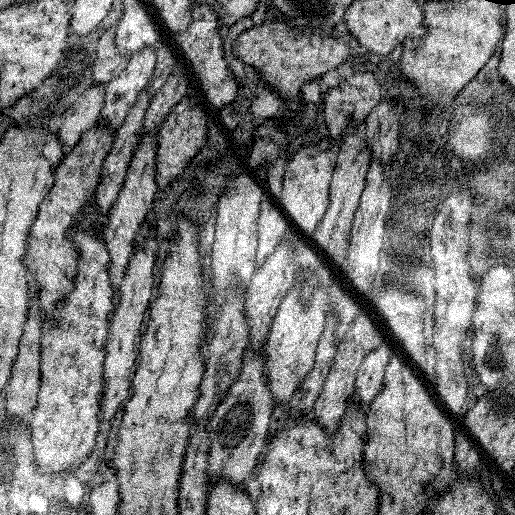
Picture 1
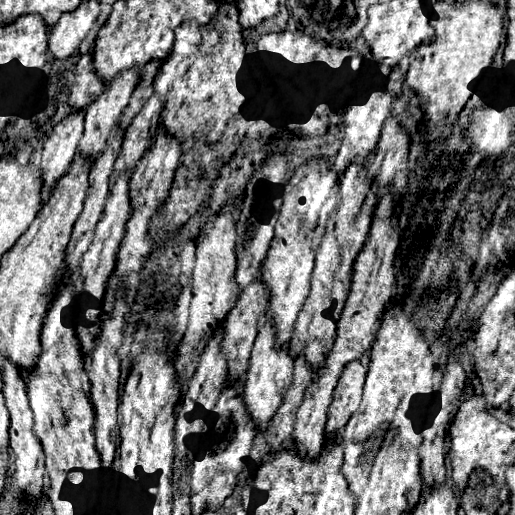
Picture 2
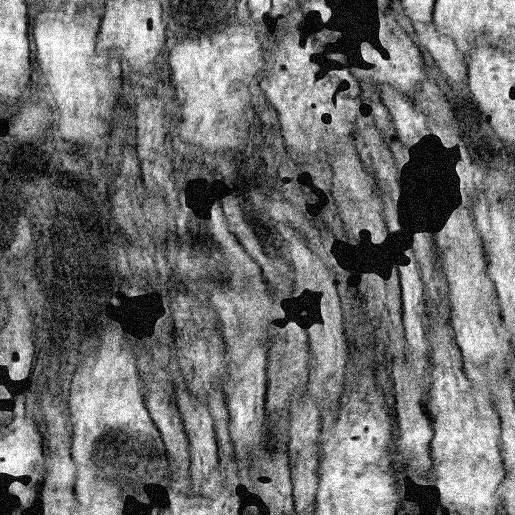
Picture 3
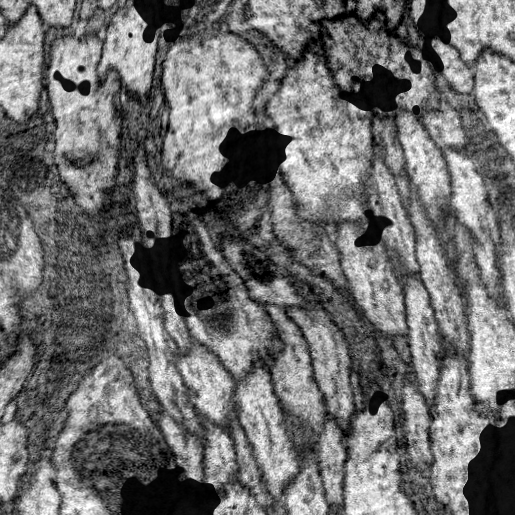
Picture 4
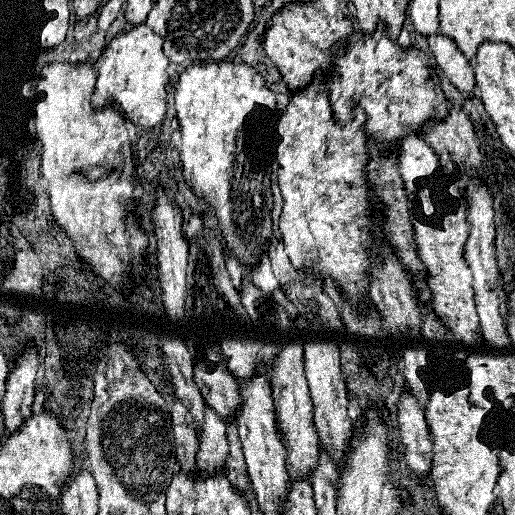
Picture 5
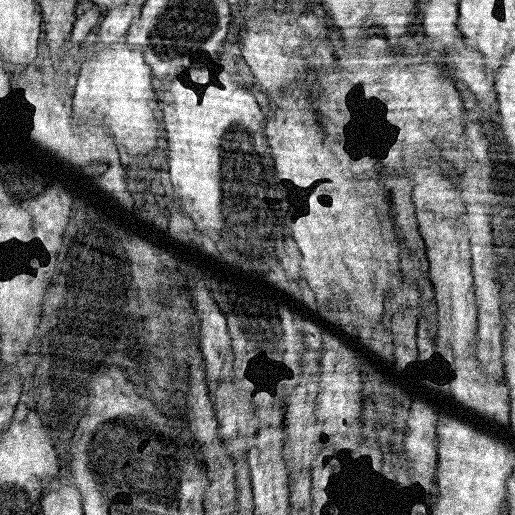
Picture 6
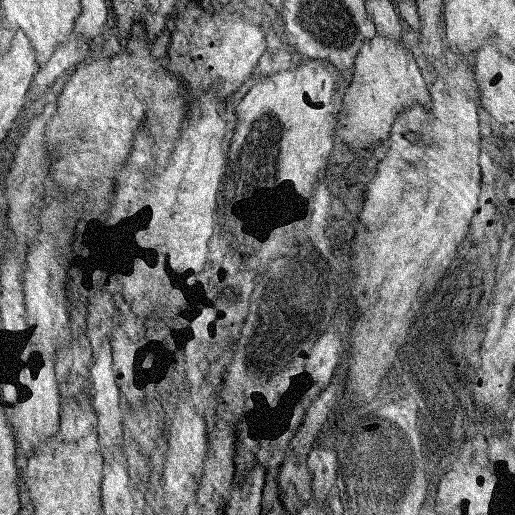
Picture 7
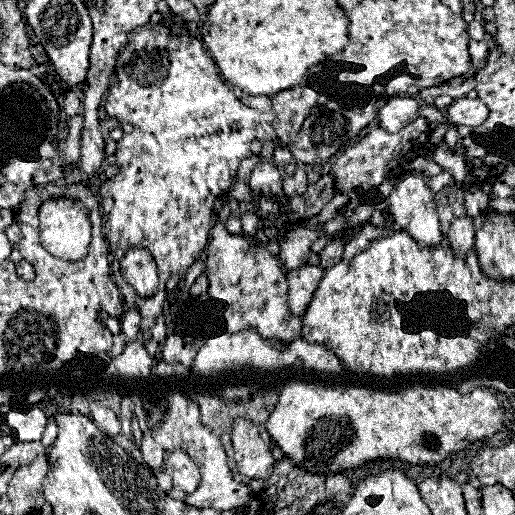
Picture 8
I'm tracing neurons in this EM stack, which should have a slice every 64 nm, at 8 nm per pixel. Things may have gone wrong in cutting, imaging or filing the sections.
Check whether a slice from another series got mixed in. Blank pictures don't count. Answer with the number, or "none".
8

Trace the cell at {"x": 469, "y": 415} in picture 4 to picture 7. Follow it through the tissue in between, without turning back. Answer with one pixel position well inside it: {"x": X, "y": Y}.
{"x": 63, "y": 479}

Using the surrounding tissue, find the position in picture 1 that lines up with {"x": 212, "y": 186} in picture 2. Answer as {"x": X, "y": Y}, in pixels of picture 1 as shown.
{"x": 233, "y": 178}

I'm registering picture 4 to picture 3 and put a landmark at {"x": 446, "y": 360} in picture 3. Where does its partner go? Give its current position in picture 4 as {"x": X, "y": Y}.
{"x": 454, "y": 360}

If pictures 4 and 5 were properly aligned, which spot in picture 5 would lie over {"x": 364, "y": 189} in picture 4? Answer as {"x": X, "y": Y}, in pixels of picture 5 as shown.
{"x": 345, "y": 200}

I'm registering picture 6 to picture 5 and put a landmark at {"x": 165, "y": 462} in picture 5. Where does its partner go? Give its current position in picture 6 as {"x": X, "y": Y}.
{"x": 168, "y": 498}

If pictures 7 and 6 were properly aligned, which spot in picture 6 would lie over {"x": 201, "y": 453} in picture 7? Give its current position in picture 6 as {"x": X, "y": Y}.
{"x": 319, "y": 420}

